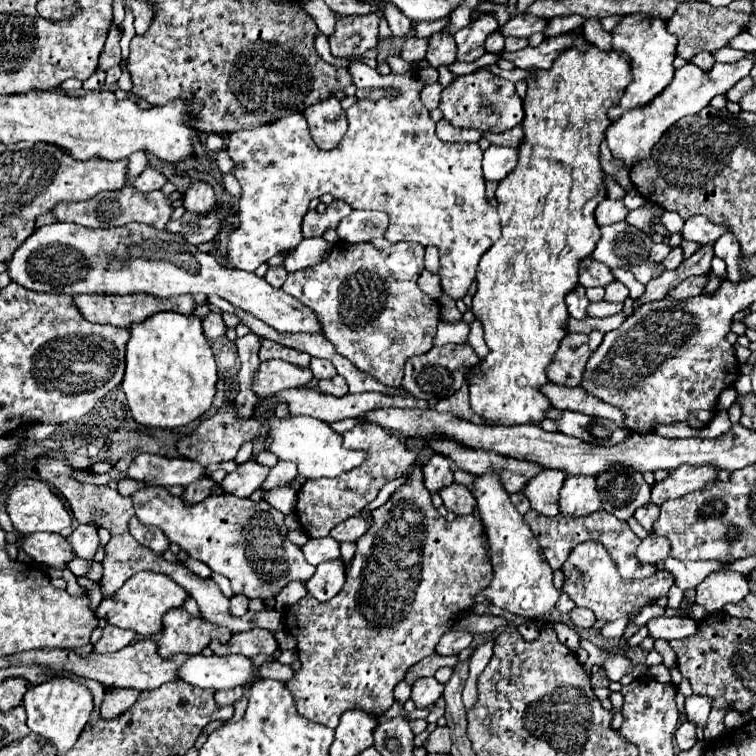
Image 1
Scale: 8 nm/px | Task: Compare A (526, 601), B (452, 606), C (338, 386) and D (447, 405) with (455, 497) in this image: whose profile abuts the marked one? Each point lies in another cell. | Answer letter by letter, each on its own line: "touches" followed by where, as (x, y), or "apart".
A: touches (473, 496)
B: touches (464, 514)
C: apart
D: apart

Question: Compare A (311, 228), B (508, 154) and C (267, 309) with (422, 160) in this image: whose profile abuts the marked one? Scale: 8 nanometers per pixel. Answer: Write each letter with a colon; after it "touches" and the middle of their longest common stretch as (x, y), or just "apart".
A: touches (301, 223)
B: touches (481, 167)
C: touches (241, 269)

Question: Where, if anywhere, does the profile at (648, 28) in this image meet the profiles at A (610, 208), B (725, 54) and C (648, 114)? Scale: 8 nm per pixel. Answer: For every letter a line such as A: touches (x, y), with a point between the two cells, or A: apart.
A: apart
B: apart
C: touches (650, 100)

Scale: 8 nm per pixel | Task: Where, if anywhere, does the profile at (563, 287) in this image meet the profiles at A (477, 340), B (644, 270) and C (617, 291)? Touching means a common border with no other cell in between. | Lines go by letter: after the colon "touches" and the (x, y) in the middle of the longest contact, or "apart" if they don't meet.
A: touches (483, 338)
B: touches (598, 240)
C: apart

